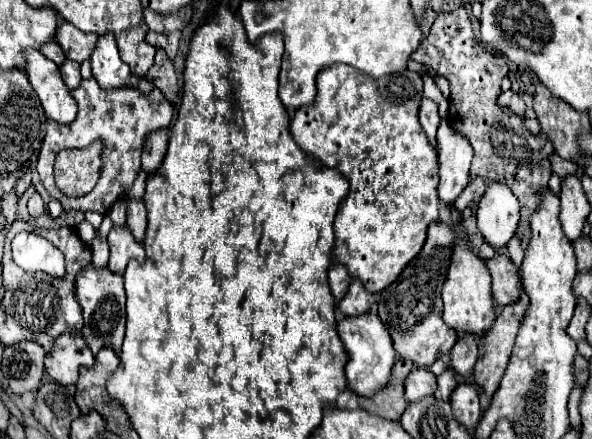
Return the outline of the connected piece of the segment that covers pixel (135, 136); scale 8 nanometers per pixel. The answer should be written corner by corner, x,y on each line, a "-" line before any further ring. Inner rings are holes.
94,78
82,80
78,88
70,90
70,94
78,102
78,116
68,126
48,120
36,170
48,194
60,200
64,210
82,210
82,212
94,210
100,214
108,214
110,206
118,198
126,196
132,188
132,182
140,170
140,152
142,152
142,142
146,134
168,126
174,110
172,110
172,104
156,88
150,94
142,94
138,88
100,88
-
96,138
102,138
104,142
108,142
108,154
102,156
104,164
102,164
102,176
98,180
98,186
94,186
94,190
82,198
64,196
60,188
54,184
54,174
52,174
56,154
64,149
88,147

